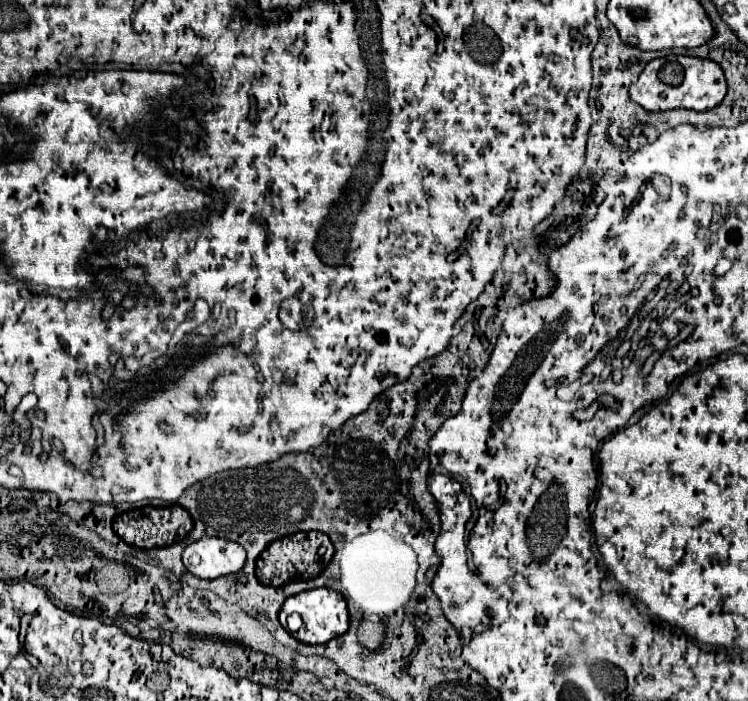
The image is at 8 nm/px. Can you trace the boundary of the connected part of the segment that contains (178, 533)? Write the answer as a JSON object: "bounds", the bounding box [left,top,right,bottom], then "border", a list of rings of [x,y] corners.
{"bounds":[113,505,193,549],"border":[[[145,505],[139,509],[131,509],[125,511],[121,515],[115,517],[113,523],[113,531],[129,545],[141,547],[141,549],[153,549],[153,547],[165,547],[171,543],[177,543],[181,539],[185,539],[185,535],[193,529],[193,519],[187,513],[187,509],[183,509],[181,505],[167,505],[167,507],[153,507],[153,505]]]}

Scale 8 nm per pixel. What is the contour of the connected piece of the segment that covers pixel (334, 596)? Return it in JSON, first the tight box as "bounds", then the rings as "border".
{"bounds":[279,587,349,645],"border":[[[327,587],[309,589],[309,591],[303,591],[303,593],[289,597],[279,611],[279,621],[283,623],[283,627],[285,627],[287,615],[293,613],[293,611],[301,613],[301,617],[303,617],[303,627],[297,633],[293,633],[293,637],[303,641],[303,643],[309,643],[309,645],[327,643],[327,641],[343,635],[349,627],[349,613],[347,613],[347,603],[345,603],[343,595],[333,591],[333,589],[327,589]]]}

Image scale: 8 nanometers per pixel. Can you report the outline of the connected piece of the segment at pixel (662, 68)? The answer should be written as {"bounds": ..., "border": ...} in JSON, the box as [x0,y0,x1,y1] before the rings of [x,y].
{"bounds":[629,55,727,111],"border":[[[667,55],[649,61],[643,73],[639,75],[637,83],[633,83],[629,89],[631,99],[647,111],[669,111],[677,107],[693,111],[709,111],[723,101],[725,91],[727,91],[725,75],[715,61],[687,55]]]}

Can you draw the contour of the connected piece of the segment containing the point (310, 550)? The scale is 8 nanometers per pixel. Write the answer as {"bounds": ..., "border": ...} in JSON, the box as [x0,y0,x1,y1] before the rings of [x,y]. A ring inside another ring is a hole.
{"bounds":[255,531,333,587],"border":[[[303,531],[303,533],[293,533],[281,539],[275,539],[273,543],[267,545],[267,549],[259,555],[257,563],[255,563],[255,575],[261,583],[265,585],[273,585],[273,587],[281,587],[285,583],[291,581],[299,581],[299,579],[313,579],[317,577],[333,559],[333,543],[331,539],[321,533],[321,531]]]}

